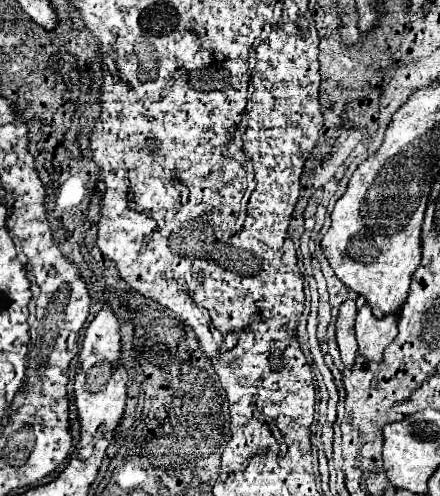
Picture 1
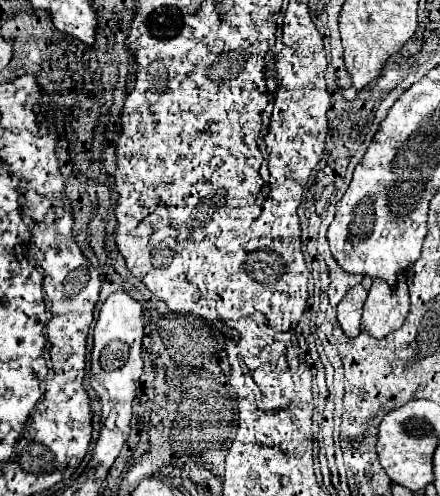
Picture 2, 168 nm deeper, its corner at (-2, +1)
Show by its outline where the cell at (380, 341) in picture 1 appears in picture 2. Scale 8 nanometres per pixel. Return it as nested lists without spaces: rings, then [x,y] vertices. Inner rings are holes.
[[[404,272],[398,274],[398,284],[394,288],[384,280],[374,280],[362,312],[362,330],[376,338],[384,338],[404,324],[408,308],[410,300]]]

